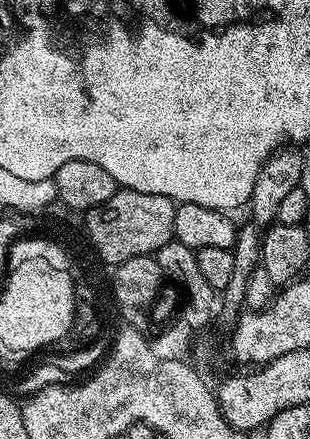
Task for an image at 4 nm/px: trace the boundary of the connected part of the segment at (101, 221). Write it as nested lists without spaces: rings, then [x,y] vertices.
[[[119,189],[111,201],[103,201],[103,205],[84,212],[83,228],[93,233],[93,240],[105,260],[116,265],[131,257],[153,255],[163,245],[174,242],[176,208],[172,199],[162,195]]]

